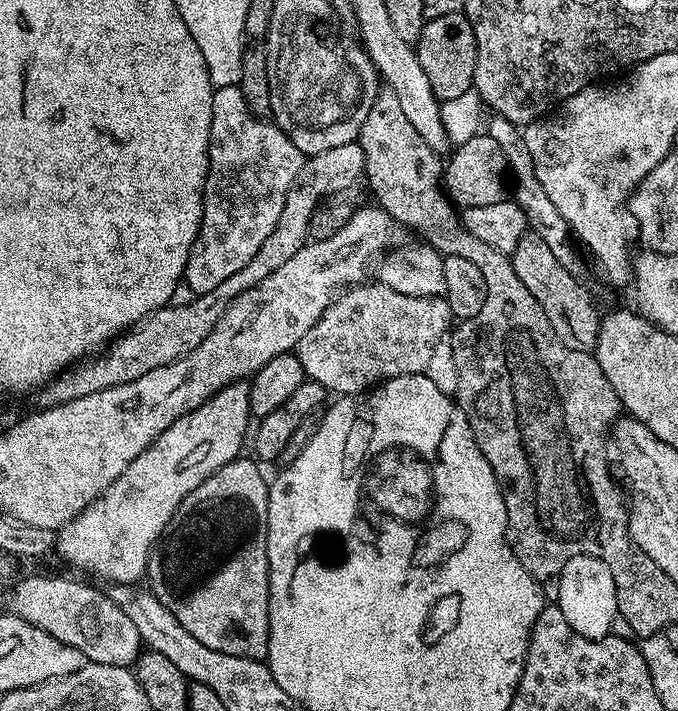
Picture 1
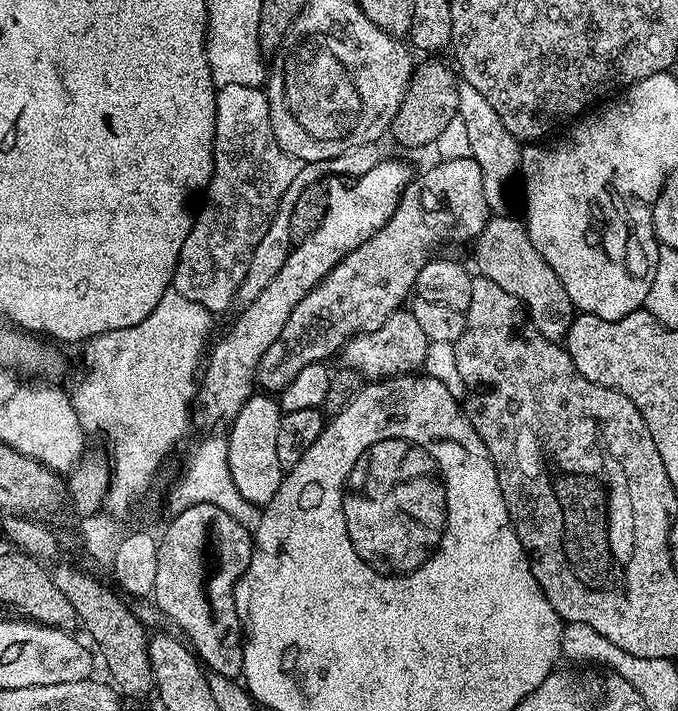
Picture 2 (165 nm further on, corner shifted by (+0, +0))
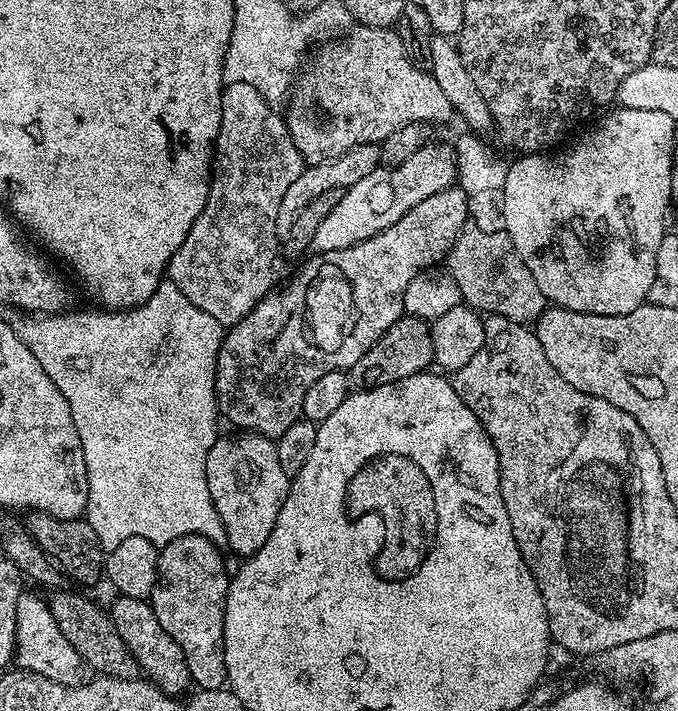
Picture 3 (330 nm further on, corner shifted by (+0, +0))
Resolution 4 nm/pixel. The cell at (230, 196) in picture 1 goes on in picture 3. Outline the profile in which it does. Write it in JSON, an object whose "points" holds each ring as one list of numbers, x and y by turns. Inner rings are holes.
{"points":[[246,82,225,84,222,122,214,141,212,181,206,206,202,206,202,214,198,214,194,226,190,226,186,242,178,246,174,258,168,263,166,276,171,284,178,286,198,310,206,310,210,318,218,318,218,322,225,326,237,324,254,310,263,296,273,291,272,267,276,264,276,256,278,260,278,206,282,206,290,182,298,179,306,167,302,154,298,154,298,146,294,146,290,138,285,117,276,112,279,111,268,104,254,86,246,86]]}

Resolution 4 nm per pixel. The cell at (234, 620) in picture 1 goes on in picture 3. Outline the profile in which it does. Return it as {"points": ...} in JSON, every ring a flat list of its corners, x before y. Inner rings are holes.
{"points":[[183,536,163,545,157,558,156,584,153,586,150,603,158,622,182,650,186,666,192,675,192,684,197,689,209,692,224,688,228,679,226,658,224,657,224,603,228,593,230,572,224,569,224,560,215,543,207,536]]}

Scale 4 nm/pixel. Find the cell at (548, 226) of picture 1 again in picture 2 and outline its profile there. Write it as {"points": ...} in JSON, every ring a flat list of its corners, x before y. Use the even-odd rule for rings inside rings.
{"points":[[466,83,459,85,456,115,466,125,466,135,470,137,471,157,478,162,482,170,482,182,486,190,488,207,492,210,499,209,496,207,500,204,500,191,511,182,512,176,514,180,520,171,521,141,514,139,510,130,502,126,502,118,498,118,494,106,490,106,490,102,486,102,486,98,482,98,482,94,474,90,474,86]]}

